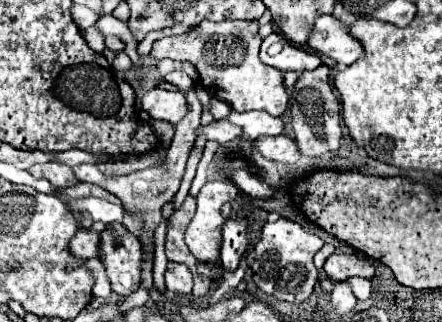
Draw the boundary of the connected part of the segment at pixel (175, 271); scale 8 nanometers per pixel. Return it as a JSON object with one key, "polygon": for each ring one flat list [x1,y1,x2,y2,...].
{"polygon":[[169,262,165,272,165,282,167,282,167,288,177,294,189,294,193,290,193,274,191,270,187,270,185,264]]}

